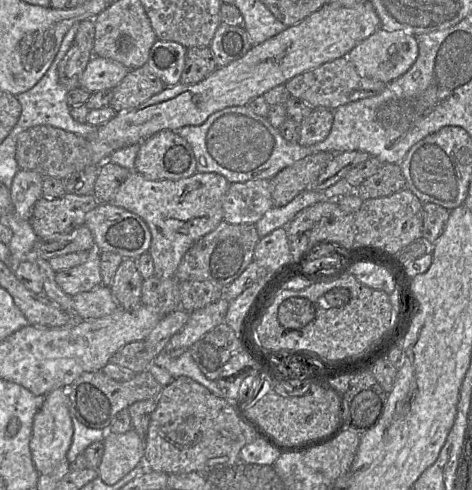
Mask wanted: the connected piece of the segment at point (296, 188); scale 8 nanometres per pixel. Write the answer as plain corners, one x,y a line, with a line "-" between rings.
326,151
306,156
269,179
274,207
286,205
299,193
308,189
310,183
317,179
334,154
336,153

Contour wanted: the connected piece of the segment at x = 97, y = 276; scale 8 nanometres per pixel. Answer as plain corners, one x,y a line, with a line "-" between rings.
94,248
82,264
55,273
55,281
64,293
74,296
102,285
99,252

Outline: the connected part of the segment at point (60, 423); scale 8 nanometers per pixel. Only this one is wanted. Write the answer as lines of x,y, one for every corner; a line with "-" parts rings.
57,388
49,392
36,413
32,426
30,450
36,470
42,474
53,470
62,460
67,459
73,437
73,423
67,388

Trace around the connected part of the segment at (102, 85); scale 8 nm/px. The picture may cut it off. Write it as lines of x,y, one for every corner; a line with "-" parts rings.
94,56
80,77
79,87
90,93
112,90
129,71
119,62

